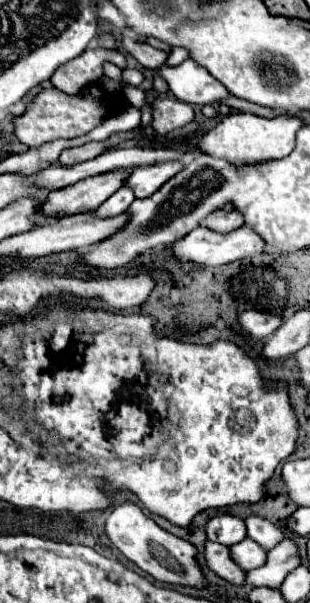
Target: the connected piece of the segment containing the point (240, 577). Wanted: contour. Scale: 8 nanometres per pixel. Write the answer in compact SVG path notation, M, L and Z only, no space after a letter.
M207 542L205 544L205 560L207 560L207 566L215 574L219 574L223 580L237 584L237 586L245 586L247 572L243 572L243 568L233 562L233 558L229 554L229 546Z

